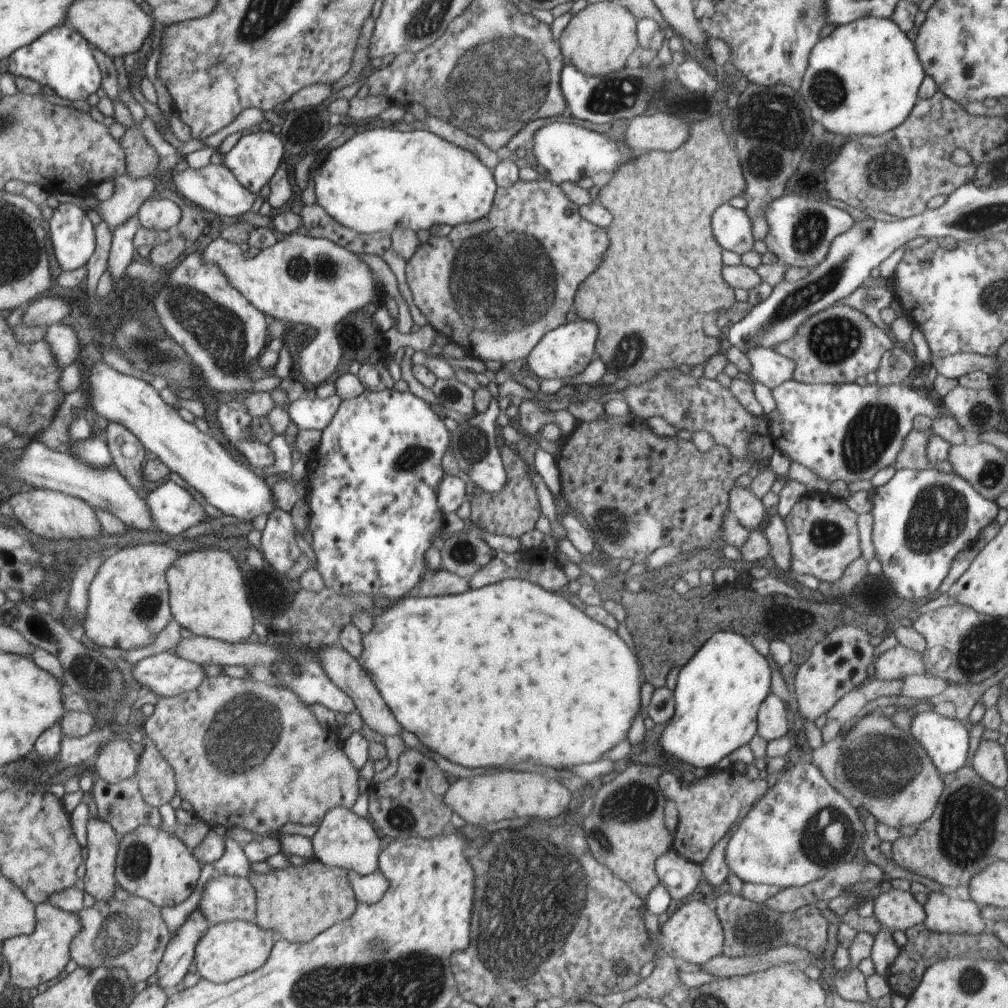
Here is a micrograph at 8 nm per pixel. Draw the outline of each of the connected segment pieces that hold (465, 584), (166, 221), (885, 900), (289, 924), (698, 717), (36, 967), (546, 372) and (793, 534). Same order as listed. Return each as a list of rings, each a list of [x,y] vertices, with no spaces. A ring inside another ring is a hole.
[[[446,570],[439,573],[431,572],[428,577],[424,577],[419,582],[414,594],[418,597],[434,597],[443,593],[458,595],[470,588],[469,582],[469,579]]]
[[[146,199],[137,212],[140,226],[151,231],[167,231],[181,219],[180,207],[168,199]]]
[[[890,889],[881,892],[874,901],[874,918],[891,931],[905,932],[925,922],[925,910],[909,891]]]
[[[318,860],[307,862],[301,867],[291,865],[288,868],[275,869],[268,875],[253,872],[248,879],[252,879],[257,892],[257,915],[254,922],[264,930],[274,932],[277,938],[286,939],[291,943],[307,943],[334,923],[347,919],[354,912],[358,902],[347,879],[347,871],[342,867],[324,865]]]
[[[716,632],[682,668],[673,692],[675,713],[660,735],[668,754],[711,771],[723,757],[754,738],[760,705],[771,692],[772,670],[751,640],[740,633]]]
[[[46,901],[38,905],[36,930],[29,935],[20,935],[3,943],[3,955],[11,964],[11,985],[17,990],[28,989],[34,992],[40,984],[51,984],[70,962],[68,948],[82,930],[82,920],[76,913],[61,909]]]
[[[578,320],[578,322],[560,325],[553,331],[547,332],[527,356],[530,370],[546,380],[562,380],[572,378],[584,372],[585,368],[597,357],[595,344],[598,340],[598,327],[590,321]]]
[[[805,494],[783,520],[792,553],[790,572],[811,574],[820,581],[836,582],[844,574],[846,567],[861,556],[857,517],[846,505],[846,500],[828,494]]]

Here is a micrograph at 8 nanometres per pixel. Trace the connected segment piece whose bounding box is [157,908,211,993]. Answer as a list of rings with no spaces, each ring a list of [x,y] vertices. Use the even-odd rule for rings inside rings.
[[[197,908],[175,930],[175,935],[167,944],[162,966],[157,972],[158,984],[167,992],[173,992],[175,986],[183,981],[194,961],[195,948],[203,938],[206,928],[210,926],[209,920],[204,918],[201,910]]]

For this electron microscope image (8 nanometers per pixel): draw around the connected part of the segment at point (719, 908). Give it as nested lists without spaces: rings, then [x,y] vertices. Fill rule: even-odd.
[[[732,892],[719,896],[714,904],[725,938],[722,954],[727,957],[756,956],[782,945],[808,948],[810,952],[820,956],[824,952],[829,918],[816,905],[806,905],[794,913],[779,913]]]

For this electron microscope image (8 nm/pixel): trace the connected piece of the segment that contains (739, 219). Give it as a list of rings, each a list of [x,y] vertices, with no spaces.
[[[729,203],[720,205],[714,212],[712,230],[718,244],[736,254],[744,254],[754,246],[752,219],[744,209],[737,209]]]

